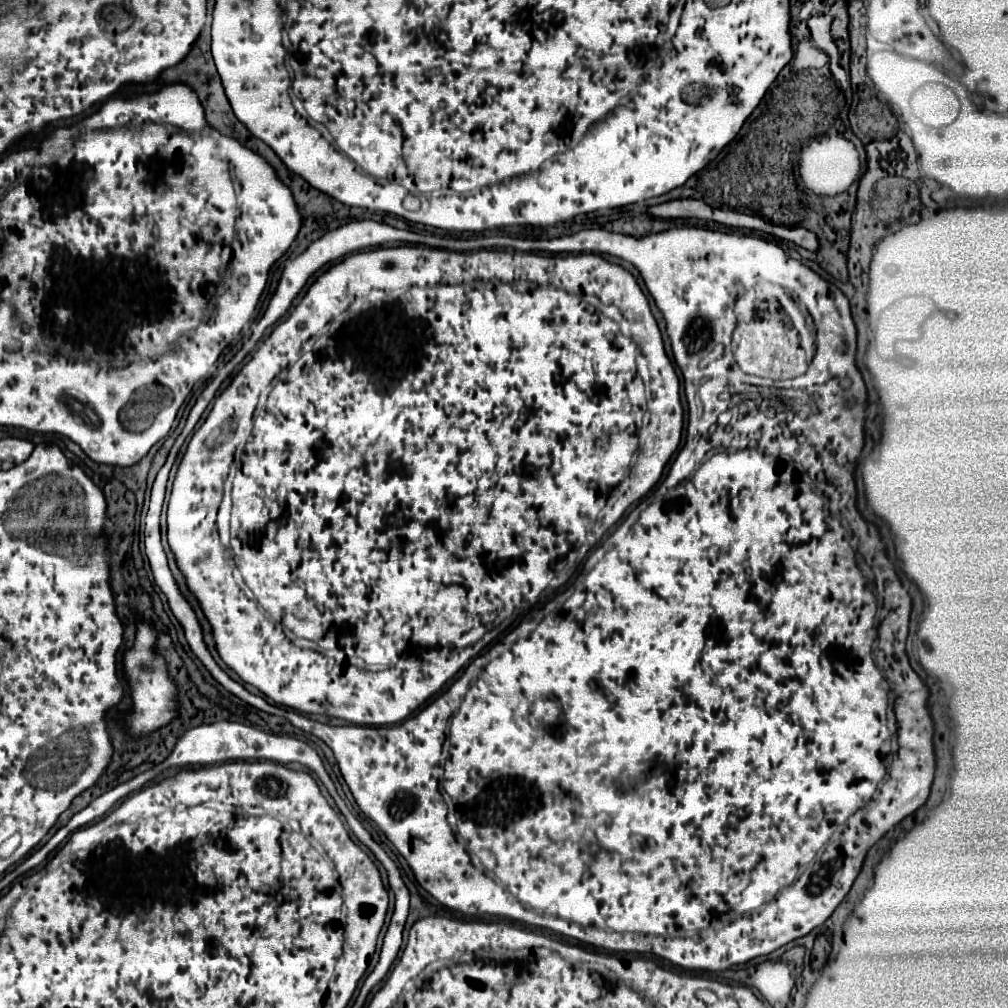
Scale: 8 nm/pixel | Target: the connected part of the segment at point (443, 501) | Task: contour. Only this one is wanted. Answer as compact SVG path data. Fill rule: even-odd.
M400 245L400 247L378 247L378 249L368 249L368 251L358 251L358 253L352 253L352 255L348 255L348 257L346 257L346 259L342 259L342 261L340 261L340 263L334 263L334 265L332 265L332 267L330 267L330 269L328 269L328 271L324 271L324 273L322 273L322 275L320 275L320 277L318 277L318 279L316 279L316 281L314 281L314 283L312 283L312 285L310 285L310 287L308 287L308 291L306 291L306 295L304 295L304 297L302 297L302 301L300 301L300 303L298 303L298 305L296 305L296 307L294 307L294 311L292 311L292 313L290 313L290 317L288 317L288 319L284 319L284 321L282 321L282 323L278 323L278 325L276 325L276 327L274 327L274 329L272 329L272 333L270 333L270 335L268 335L268 337L266 337L266 339L262 339L262 341L260 341L260 343L258 343L258 347L256 347L256 351L254 351L254 353L252 353L252 357L250 357L250 361L248 361L248 363L246 363L246 365L244 365L244 367L242 367L242 369L240 369L240 371L238 371L238 375L236 375L236 377L234 377L234 379L232 379L232 381L230 381L230 385L228 385L228 387L226 387L226 391L222 391L222 393L220 393L220 395L218 395L218 397L216 397L216 401L214 401L214 405L212 405L212 409L210 409L210 413L208 413L208 417L206 417L206 421L204 421L204 423L202 423L202 425L200 425L200 429L198 429L198 431L196 431L196 433L194 433L194 435L192 435L192 439L190 439L190 443L188 443L188 447L186 447L186 453L184 453L184 457L182 457L182 461L180 461L180 465L178 465L178 471L176 471L176 479L174 479L174 485L172 485L172 495L170 495L170 503L168 503L168 543L170 543L170 549L172 549L172 551L174 551L174 555L176 555L176 561L178 561L178 567L180 567L180 569L182 569L182 573L184 573L184 577L186 577L186 585L188 585L188 589L190 589L190 591L192 591L192 593L194 593L194 595L196 595L196 599L198 599L198 601L200 601L200 605L202 605L202 611L204 611L204 615L206 615L206 617L208 617L208 621L210 621L210 625L212 625L212 629L214 629L214 641L216 641L216 649L218 649L218 655L220 655L220 657L222 657L222 661L224 661L224 663L226 663L226 665L228 665L228 667L230 667L230 669L234 669L234 671L236 671L236 673L238 673L238 677L240 677L240 679L242 679L242 681L244 681L244 683L248 683L248 685L252 685L252 687L256 687L256 689L258 689L258 691L260 691L260 693L262 693L262 695L266 695L266 697L268 697L268 699L270 699L270 701L274 701L274 703L276 703L276 705L280 705L280 707L288 707L288 709L294 709L294 711L300 711L300 713L312 713L312 715L328 715L328 717L338 717L338 719L344 719L344 721L348 721L348 723L356 723L356 725L394 725L394 723L400 723L400 721L404 721L404 719L408 719L408 717L410 717L410 715L412 715L412 711L416 711L416 709L418 709L418 707L420 707L420 705L422 705L422 703L424 703L424 701L426 701L426 699L428 699L428 697L430 697L430 695L434 695L434 693L438 693L438 691L440 691L440 689L442 689L442 687L444 687L444 683L446 683L446 681L450 681L450 679L452 679L452 677L454 677L454 675L456 675L456 673L458 673L458 671L460 671L460 669L462 669L462 667L464 667L464 665L466 665L466 663L470 663L470 659L474 659L474 657L478 657L478 655L480 655L480 653L482 653L482 649L484 649L484 647L488 647L488 645L490 645L490 643L492 643L492 641L494 641L494 639L496 639L496 637L498 637L498 635L500 635L500 633L502 633L502 631L504 631L504 629L506 629L506 627L508 627L508 625L510 625L510 623L512 623L512 621L514 621L514 619L516 619L516 617L518 617L518 615L522 615L522 613L526 613L526 611L530 611L530 609L532 609L532 607L536 607L536 605L538 605L538 603L540 603L540 601L542 601L542 599L546 599L546 597L548 597L548 595L552 595L552 593L554 593L554 591L556 591L556 589L558 589L558 587L562 587L562 585L564 585L564 583L566 583L566 581L568 581L568 579L570 579L570 577L572 577L572 575L574 575L574 571L576 571L576 567L578 567L578 565L580 565L580 563L582 563L582 561L584 561L584 557L586 557L586 555L588 555L588 551L590 551L590 549L592 549L592 547L594 547L594 545L596 545L596 543L598 543L598 541L600 541L600 539L602 539L602 535L604 535L604 533L606 533L606 531L608 531L608 529L610 529L610 527L612 527L612 525L614 525L614 523L616 523L616 521L618 521L618 519L620 519L620 517L622 517L622 515L624 515L624 511L626 511L626 509L628 509L628 505L632 505L632 503L634 503L634 501L638 501L638 499L640 499L640 497L644 497L644 495L646 495L646 493L648 493L648 491L650 491L650 489L652 489L652 487L654 487L654 485L656 485L656 483L658 483L658 479L660 479L660 475L662 475L662 471L664 471L664 465L666 465L666 463L668 463L668 459L670 459L670 457L672 457L672 453L674 453L674 451L676 451L676 449L678 449L678 445L680 445L680 437L682 437L682 425L684 425L684 419L682 419L682 417L684 417L684 411L682 411L682 403L680 403L680 381L678 381L678 377L676 377L676 371L674 371L674 367L672 367L672 363L670 363L670 359L668 359L668 357L666 357L666 351L664 351L664 345L662 345L662 335L660 335L660 331L658 331L658 325L656 325L656 319L654 319L654 315L652 315L652 311L650 311L650 305L648 305L648 299L646 299L646 295L644 295L644 293L642 293L642 289L640 289L640 285L638 285L638 281L636 281L636 277L634 277L634 275L632 275L632 273L630 273L630 271L626 271L626 269L624 269L624 267L620 267L620 265L616 265L616 263L610 263L610 261L606 261L606 259L604 259L604 257L602 257L602 256L601 256L601 255L596 255L596 253L582 253L582 255L578 255L578 253L576 253L576 255L564 255L564 257L562 257L562 255L550 255L550 257L546 257L546 255L536 255L536 253L522 253L522 251L506 251L506 249L482 249L482 251L468 251L468 253L464 253L464 251L462 251L462 253L458 253L458 251L448 251L448 249L434 249L434 247L422 247L422 245ZM374 289L384 289L384 291L390 291L390 295L388 295L388 309L384 309L384 307L386 307L386 297L378 297L378 301L370 301L370 293L372 293L372 291L374 291ZM606 303L608 303L608 305L616 305L616 307L618 307L618 309L620 309L620 311L622 311L622 317L624 317L624 319L626 319L626 321L628 321L628 323L630 323L630 325L634 325L634 339L632 339L632 337L624 337L624 335L620 335L620 331L618 331L618 325L616 325L616 323L614 323L614 321L610 321L610 319L608 319L608 317L606 317ZM306 341L308 341L308 349L314 349L314 347L316 347L316 345L318 345L318 349L314 349L314 353L312 353L312 357L302 357L302 345L304 345L304 343L306 343ZM636 351L642 351L642 355L644 355L644 357L646 357L646 361L648 361L648 367L650 367L650 375L652 375L652 385L650 385L650 387L652 387L652 395L650 395L650 401L648 401L648 411L650 411L650 425L648 425L648 431L646 431L646 439L644 439L644 443L642 443L642 445L640 445L640 439L638 439L638 435L636 435L636 431L638 431L638 423L640 423L640 421L642 421L642 415L644 415L644 411L646 411L646 393L644 393L644 385L642 385L642 379L640 379L640 377L638 377L638 373L636 373L636 365L634 365L634 359L636 359L636 355L638 355L638 353L636 353ZM237 457L240 457L240 469L238 469L238 473L236 473L236 471L237 471L237 466L236 466L236 465L235 465L235 463L234 463L234 462L235 462L235 459L236 459L236 458L237 458ZM630 473L632 473L632 481L624 481L624 479L626 479L626 477L628 477L628 475L630 475Z

